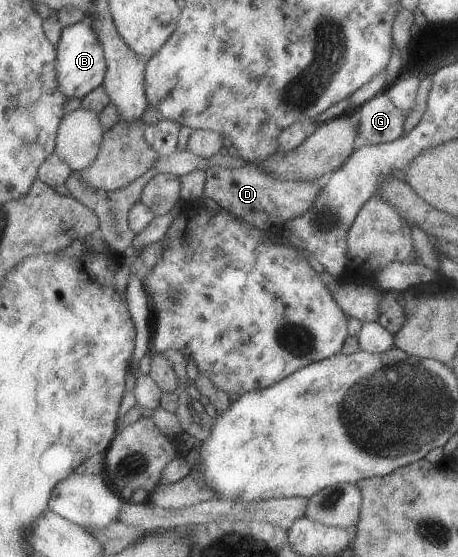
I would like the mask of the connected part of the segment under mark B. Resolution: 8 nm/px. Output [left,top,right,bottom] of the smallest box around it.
[57,19,108,100]

